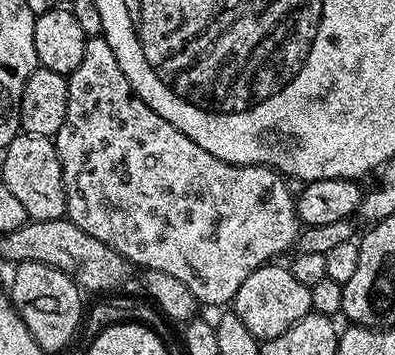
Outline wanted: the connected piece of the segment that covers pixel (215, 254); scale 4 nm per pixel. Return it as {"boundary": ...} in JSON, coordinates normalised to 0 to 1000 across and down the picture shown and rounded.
{"boundary":[[[258,104],[223,107],[215,127],[215,161],[205,161],[205,183],[185,194],[185,206],[170,214],[175,239],[175,307],[165,307],[165,352],[154,352],[149,372],[134,383],[144,442],[154,454],[154,487],[159,490],[159,518],[165,521],[165,555],[170,558],[167,614],[185,623],[225,668],[246,668],[246,679],[266,679],[276,701],[306,713],[322,730],[324,744],[352,749],[352,758],[375,763],[405,763],[430,769],[435,780],[448,780],[448,792],[461,792],[478,811],[478,825],[501,842],[506,856],[524,854],[575,854],[582,856],[595,839],[600,814],[610,814],[610,792],[630,780],[656,752],[673,752],[716,704],[744,699],[747,676],[757,670],[762,631],[757,608],[747,603],[747,561],[742,538],[727,530],[729,507],[686,470],[613,470],[559,454],[539,442],[539,431],[519,431],[509,408],[489,408],[458,363],[438,363],[418,330],[387,318],[367,285],[347,268],[327,239],[327,217],[306,206],[306,183],[296,183],[296,161],[286,138],[276,138],[276,115]]]}

